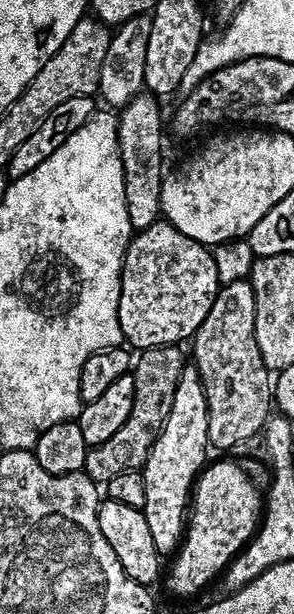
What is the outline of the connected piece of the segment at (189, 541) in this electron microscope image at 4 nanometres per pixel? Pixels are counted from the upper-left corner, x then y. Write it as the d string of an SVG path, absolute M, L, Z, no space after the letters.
M218 460L203 467L192 489L192 507L184 539L173 557L170 588L178 596L194 596L225 573L229 563L250 543L260 524L264 500L241 463Z

